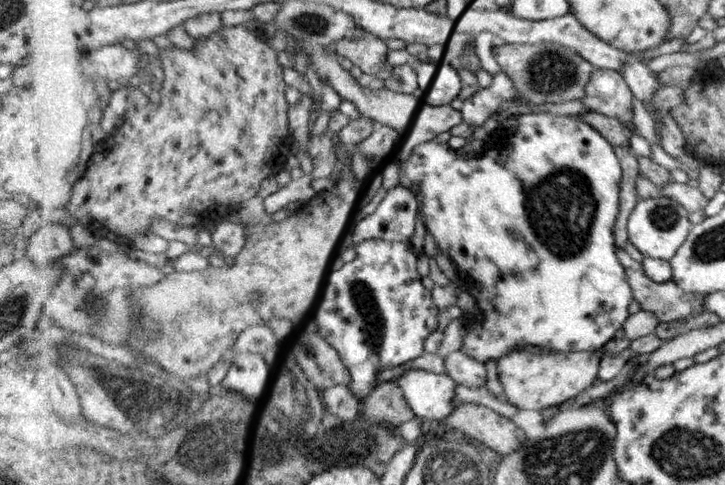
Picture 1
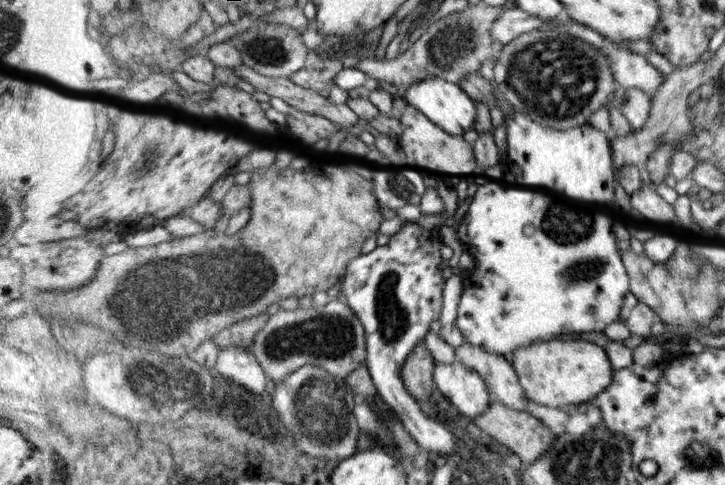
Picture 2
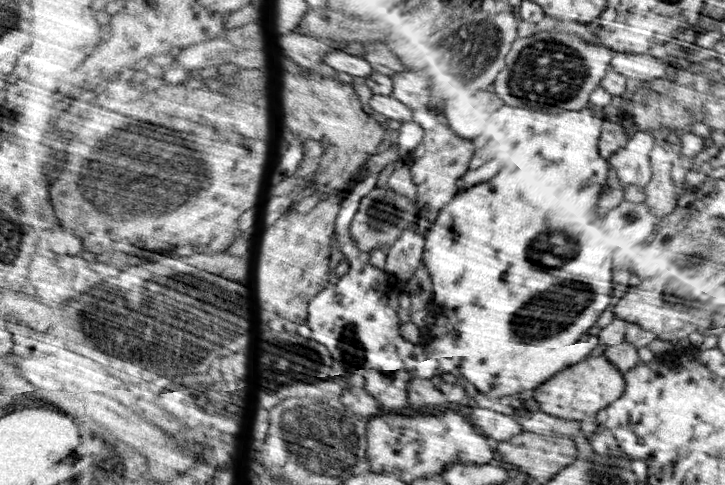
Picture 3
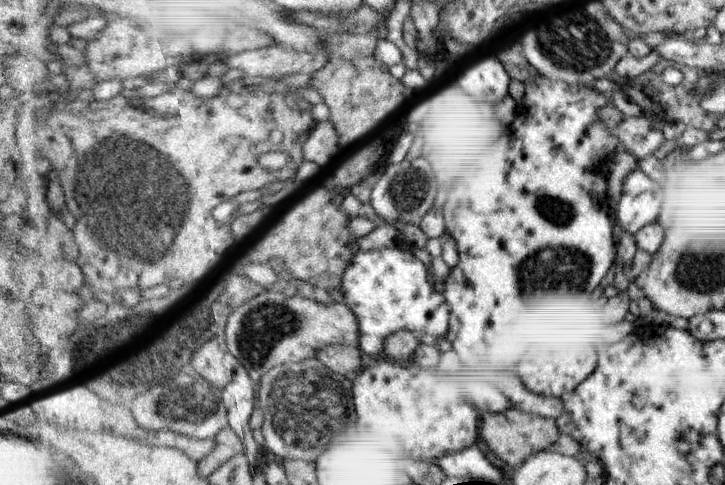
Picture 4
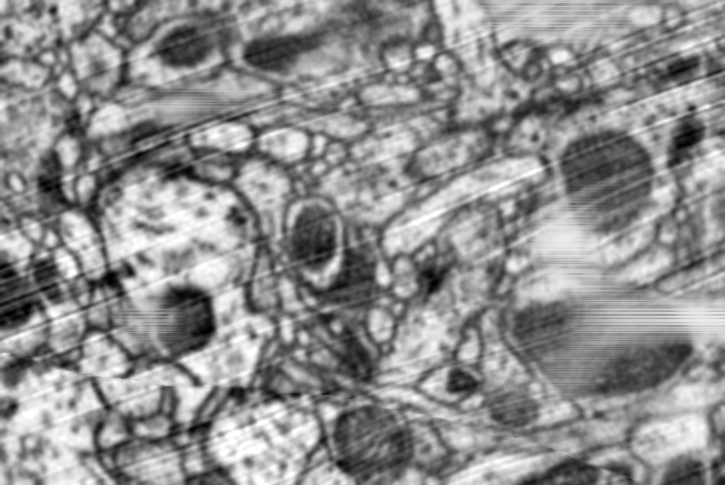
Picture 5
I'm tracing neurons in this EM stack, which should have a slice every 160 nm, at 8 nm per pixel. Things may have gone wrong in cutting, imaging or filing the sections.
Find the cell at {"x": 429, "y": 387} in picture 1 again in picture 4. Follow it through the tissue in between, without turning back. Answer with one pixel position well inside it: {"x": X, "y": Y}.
{"x": 490, "y": 399}

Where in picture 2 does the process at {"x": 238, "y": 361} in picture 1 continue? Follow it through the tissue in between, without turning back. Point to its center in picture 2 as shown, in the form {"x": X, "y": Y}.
{"x": 241, "y": 365}

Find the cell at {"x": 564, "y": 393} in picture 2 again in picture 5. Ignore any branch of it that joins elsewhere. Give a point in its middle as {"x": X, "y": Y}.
{"x": 129, "y": 388}

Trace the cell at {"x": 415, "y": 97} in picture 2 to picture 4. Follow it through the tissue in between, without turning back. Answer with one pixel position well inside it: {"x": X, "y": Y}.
{"x": 485, "y": 77}

